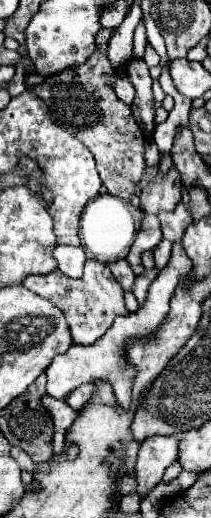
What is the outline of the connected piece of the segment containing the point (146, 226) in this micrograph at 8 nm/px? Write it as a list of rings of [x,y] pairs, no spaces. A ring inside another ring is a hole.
[[[144,215],[142,219],[142,225],[140,225],[140,231],[132,243],[132,249],[128,253],[128,263],[132,267],[134,273],[144,273],[144,267],[142,267],[142,253],[144,251],[154,251],[156,245],[162,241],[162,231],[160,231],[160,221],[158,217],[152,217],[152,215]]]

